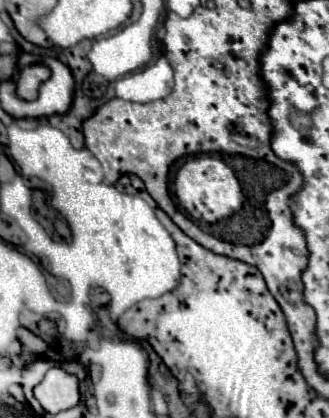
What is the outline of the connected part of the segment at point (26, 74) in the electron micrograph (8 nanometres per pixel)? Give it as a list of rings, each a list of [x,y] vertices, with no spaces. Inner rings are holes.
[[[30,64],[22,68],[16,80],[16,96],[22,100],[36,98],[40,84],[48,78],[50,78],[50,70],[44,64]]]

